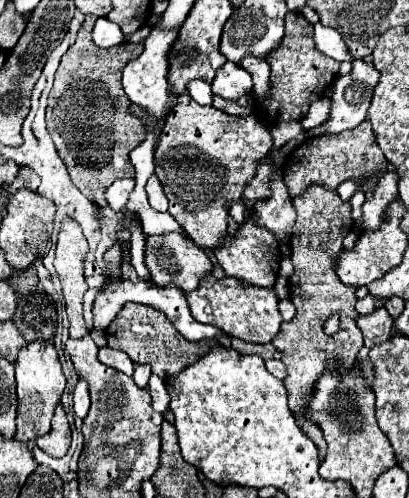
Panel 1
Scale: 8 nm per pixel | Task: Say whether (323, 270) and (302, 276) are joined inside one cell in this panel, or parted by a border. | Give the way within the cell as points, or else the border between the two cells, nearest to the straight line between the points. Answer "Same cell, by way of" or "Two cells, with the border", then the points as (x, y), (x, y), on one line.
Same cell, by way of (312, 269)

